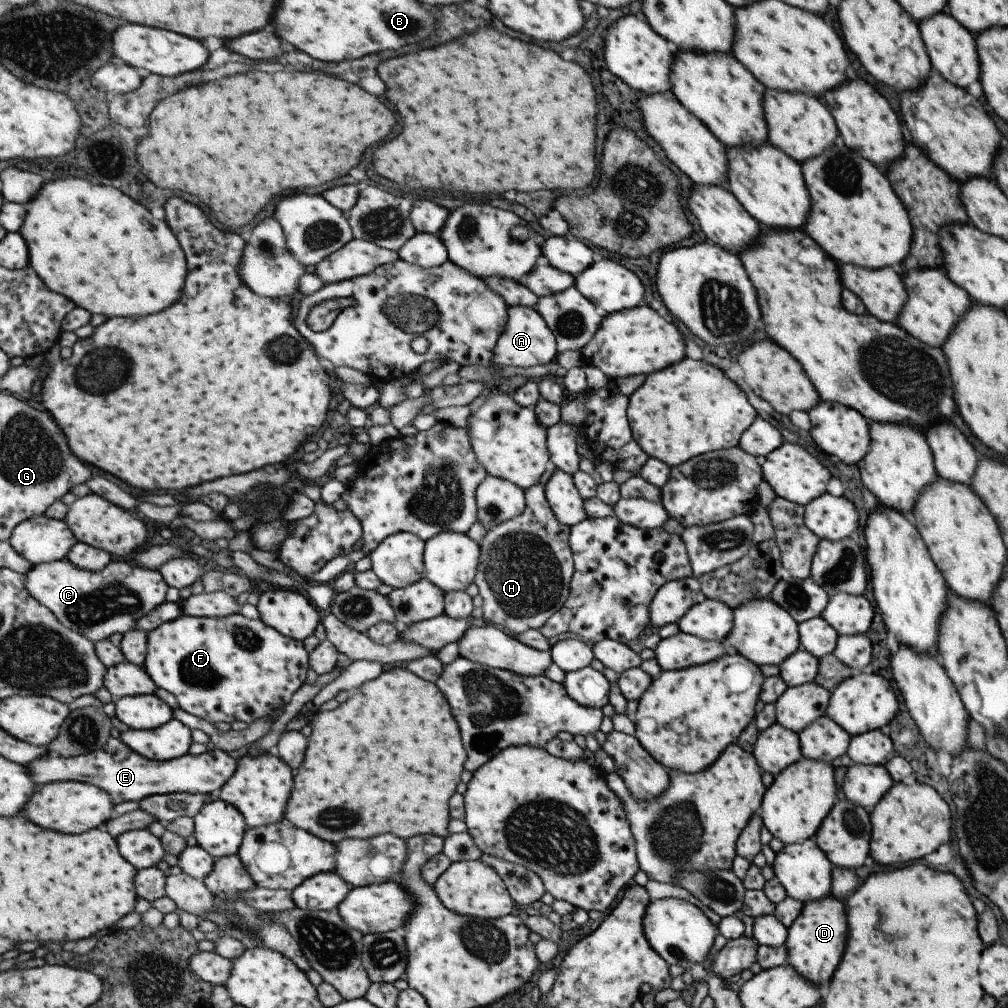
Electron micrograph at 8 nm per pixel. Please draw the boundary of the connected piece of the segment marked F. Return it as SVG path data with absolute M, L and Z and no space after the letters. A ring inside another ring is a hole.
M239 613L225 618L183 615L179 616L178 620L165 622L160 628L150 633L150 644L145 668L147 673L154 678L154 682L158 685L158 688L163 688L175 695L180 707L183 708L183 710L187 710L191 715L196 715L212 724L215 724L215 722L227 722L231 724L231 722L235 721L244 721L248 725L251 725L255 721L270 716L274 711L282 709L283 706L289 704L291 698L295 696L295 692L305 684L307 672L309 672L309 668L312 668L312 666L310 665L310 653L307 652L303 641L284 636L282 633L275 630L275 628L271 628L270 625L267 625L263 620L251 620Z

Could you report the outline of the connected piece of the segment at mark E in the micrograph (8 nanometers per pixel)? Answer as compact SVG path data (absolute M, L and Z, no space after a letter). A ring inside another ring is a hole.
M120 738L107 740L106 747L102 751L76 757L50 753L27 766L38 787L57 781L89 783L105 789L114 804L129 802L129 800L139 803L150 796L171 793L218 795L219 790L236 773L237 767L237 759L234 760L227 751L217 748L201 755L186 754L170 761L152 761L135 752Z

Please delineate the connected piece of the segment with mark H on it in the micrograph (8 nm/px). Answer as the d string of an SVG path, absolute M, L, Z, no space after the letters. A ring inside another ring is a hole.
M535 484L524 490L524 509L519 516L486 530L478 542L479 564L472 580L482 600L482 617L516 637L523 631L538 629L563 606L573 572L572 552L568 545L570 527L561 524L551 512L544 495L544 486Z

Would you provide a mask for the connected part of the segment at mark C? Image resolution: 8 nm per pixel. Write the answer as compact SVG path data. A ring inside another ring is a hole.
M66 558L35 565L28 576L29 592L41 604L46 605L63 625L96 644L99 641L108 640L113 634L124 636L132 629L137 629L139 620L166 602L167 590L170 587L160 571L137 567L132 562L118 560L112 561L103 571L92 572L79 568Z

